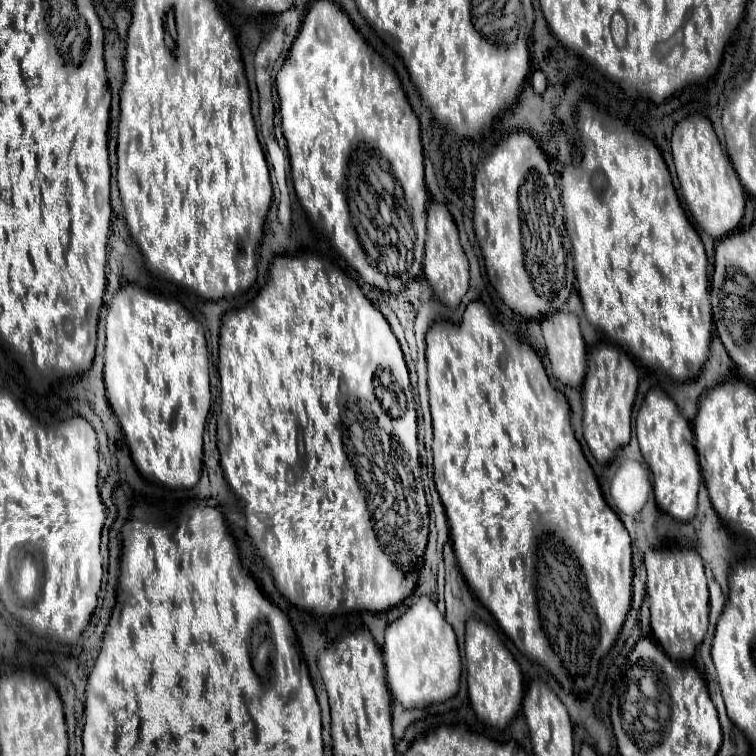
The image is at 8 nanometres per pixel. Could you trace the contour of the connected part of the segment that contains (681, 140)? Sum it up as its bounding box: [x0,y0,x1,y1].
[672,114,744,240]

